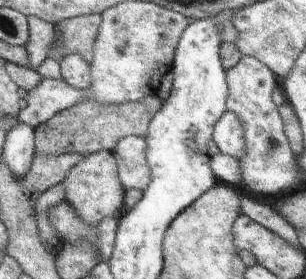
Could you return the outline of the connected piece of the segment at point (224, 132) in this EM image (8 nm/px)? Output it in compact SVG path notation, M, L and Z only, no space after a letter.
M228 110L223 113L214 126L212 141L221 153L228 154L237 160L243 157L245 154L244 130L235 113Z

